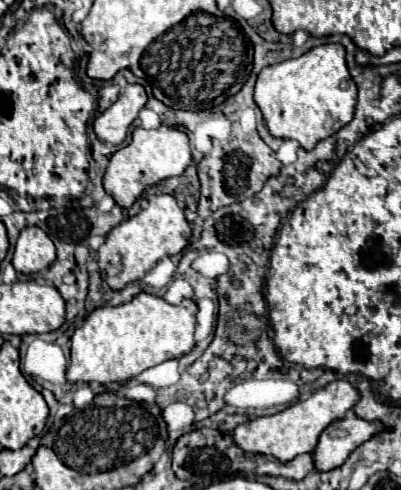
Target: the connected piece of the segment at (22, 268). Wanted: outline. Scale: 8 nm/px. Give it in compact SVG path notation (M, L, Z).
M37 226L25 228L15 244L13 266L21 274L35 274L55 260L55 246L51 238Z

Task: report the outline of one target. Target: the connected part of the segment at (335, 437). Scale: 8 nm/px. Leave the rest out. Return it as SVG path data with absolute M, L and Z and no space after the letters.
M347 412L343 418L331 422L319 436L319 444L313 450L315 470L327 472L341 466L347 456L365 440L383 430L381 422L365 422L353 412Z

